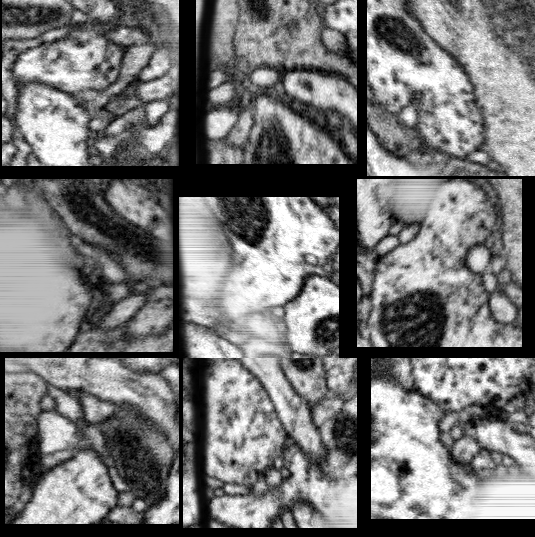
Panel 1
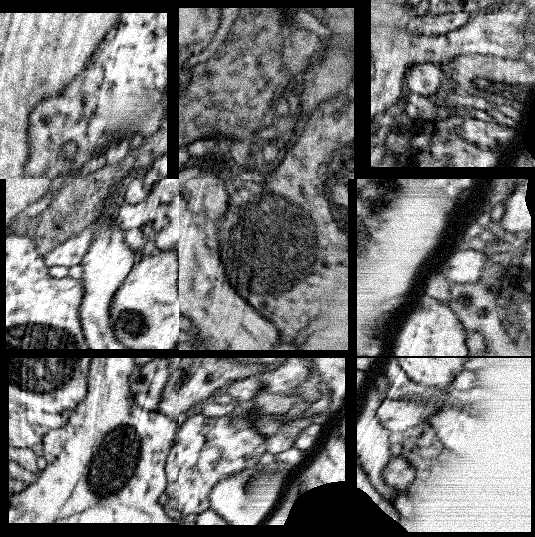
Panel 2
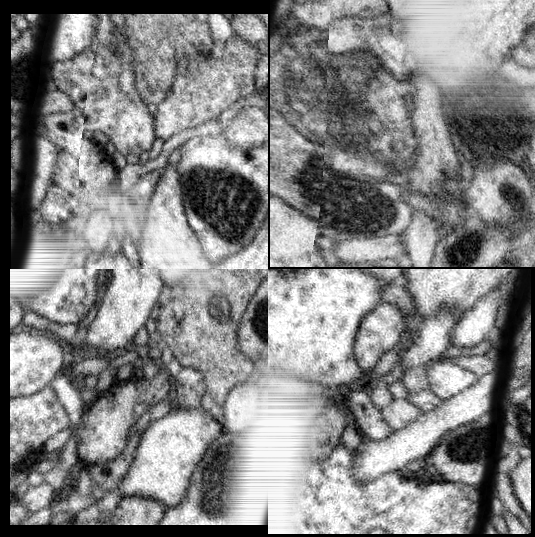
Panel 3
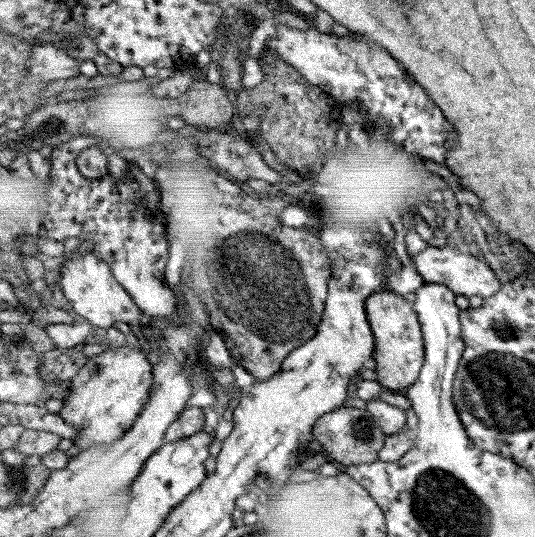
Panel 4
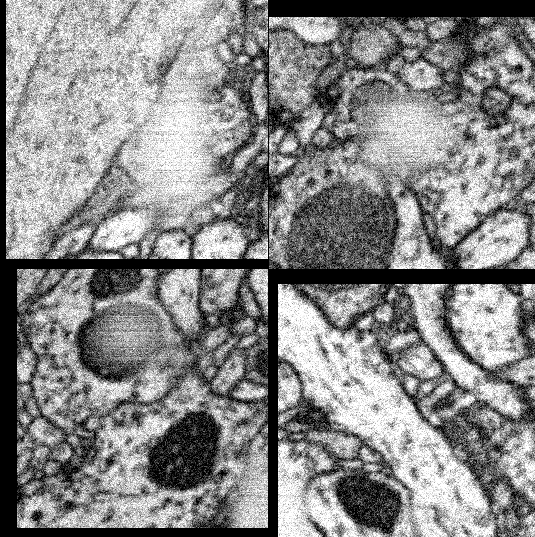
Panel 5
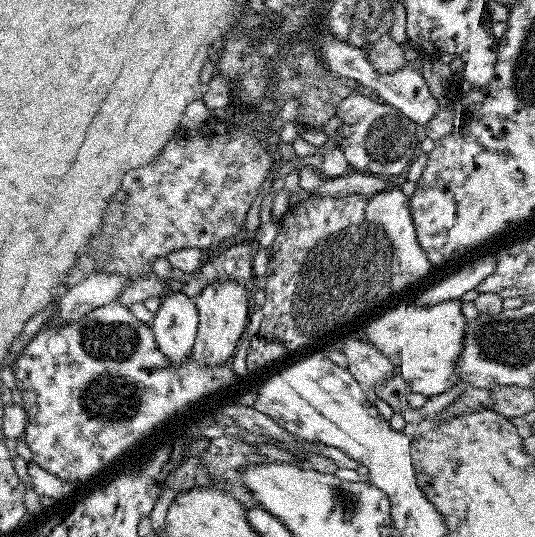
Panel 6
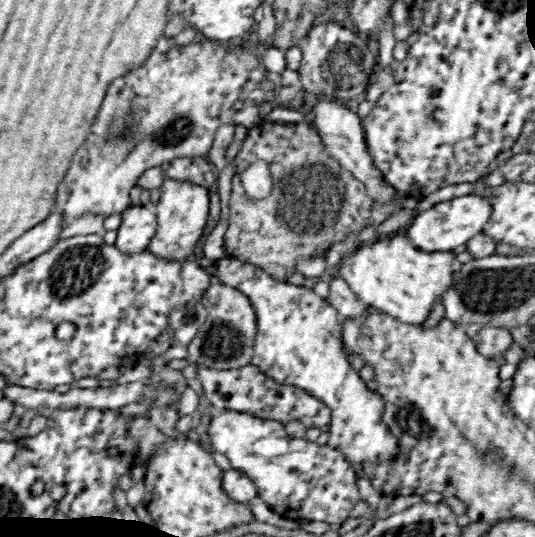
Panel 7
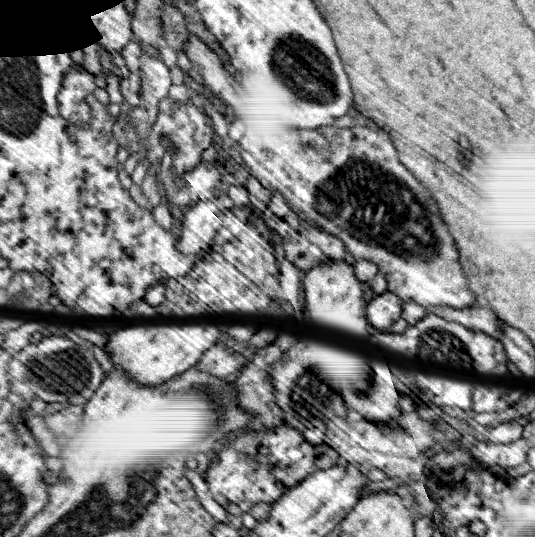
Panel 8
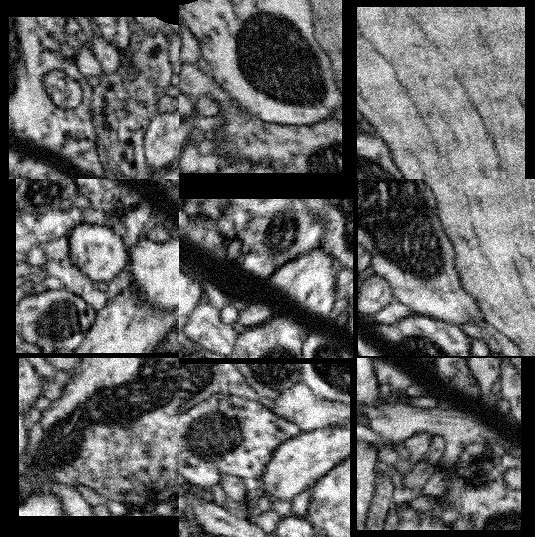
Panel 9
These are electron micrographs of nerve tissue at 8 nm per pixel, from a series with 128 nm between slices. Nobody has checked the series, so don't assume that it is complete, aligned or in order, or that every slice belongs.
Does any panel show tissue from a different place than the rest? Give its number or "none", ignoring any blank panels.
3

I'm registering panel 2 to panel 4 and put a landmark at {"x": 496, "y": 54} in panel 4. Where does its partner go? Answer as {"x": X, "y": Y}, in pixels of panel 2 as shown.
{"x": 17, "y": 20}

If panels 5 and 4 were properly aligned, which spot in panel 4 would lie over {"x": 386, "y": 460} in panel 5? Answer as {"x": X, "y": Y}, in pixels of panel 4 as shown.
{"x": 240, "y": 509}

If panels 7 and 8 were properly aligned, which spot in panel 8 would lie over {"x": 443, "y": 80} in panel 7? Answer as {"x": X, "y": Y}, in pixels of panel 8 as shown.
{"x": 80, "y": 196}

